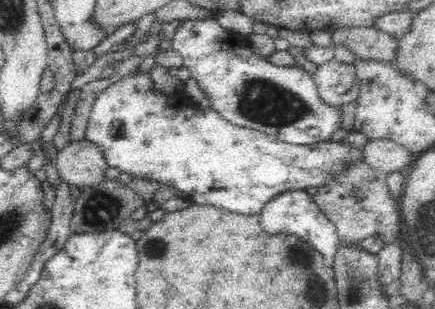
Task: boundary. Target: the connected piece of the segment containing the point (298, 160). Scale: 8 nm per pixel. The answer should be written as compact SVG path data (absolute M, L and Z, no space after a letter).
M136 69L135 73L129 73L98 93L90 112L84 140L102 147L102 157L106 159L108 167L116 167L121 173L130 173L134 178L172 186L178 194L188 196L196 204L224 208L238 214L260 214L260 210L274 196L290 190L322 186L338 177L352 162L364 161L364 149L356 148L348 142L287 144L263 132L234 126L212 108L194 110L194 106L190 106L192 114L180 114L184 110L188 112L188 102L170 104L168 96L152 86L154 84L150 72Z

